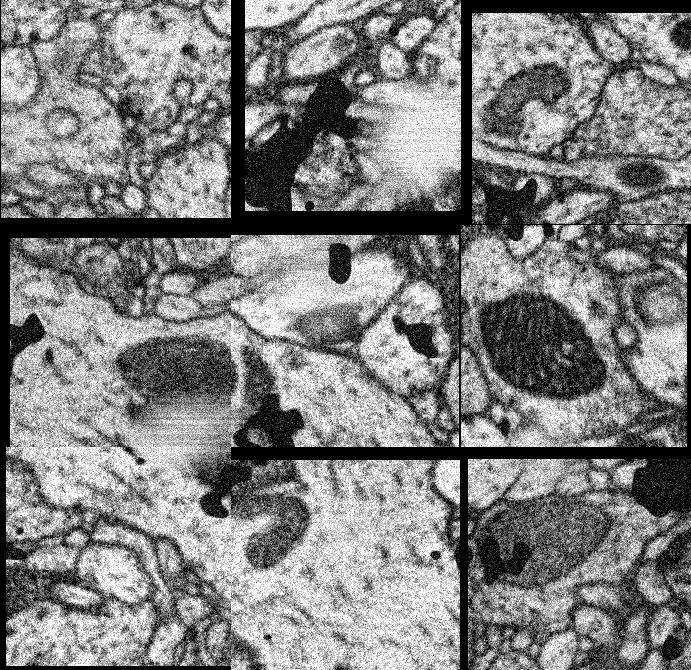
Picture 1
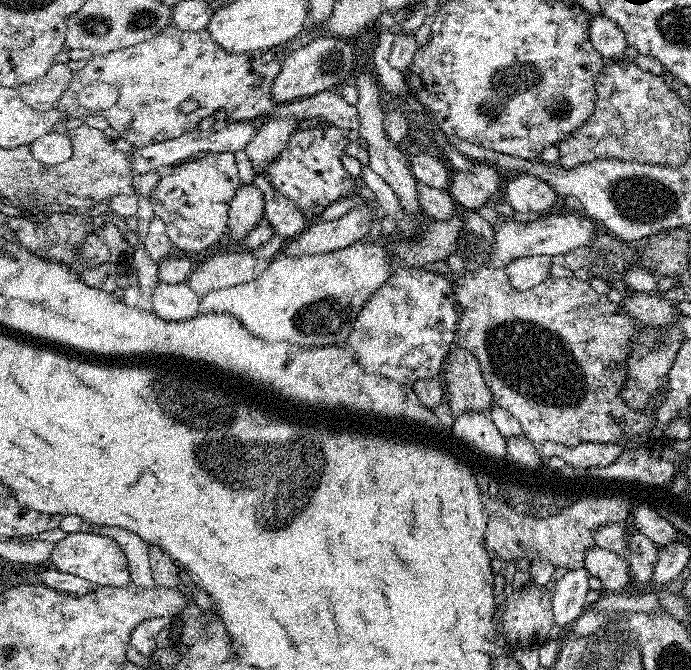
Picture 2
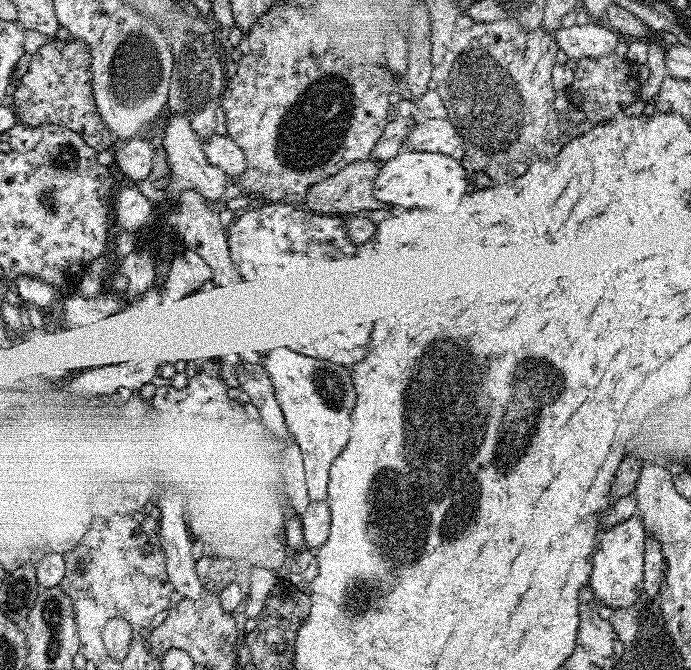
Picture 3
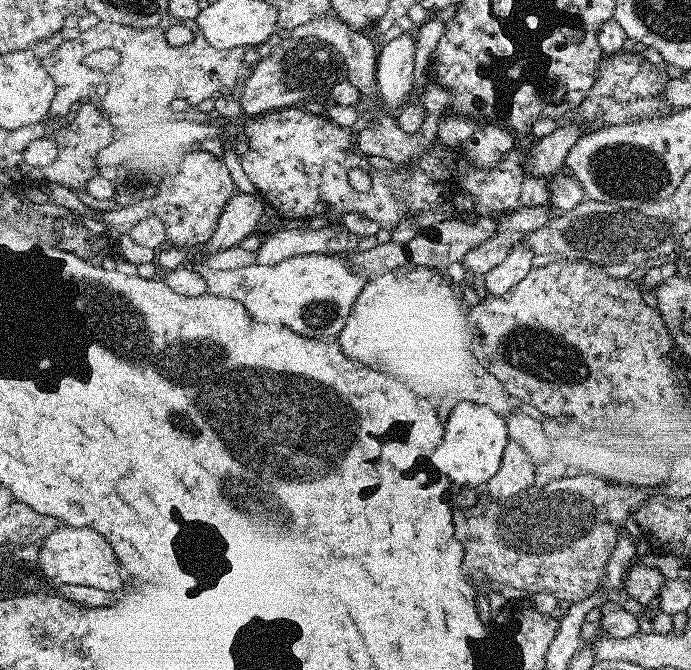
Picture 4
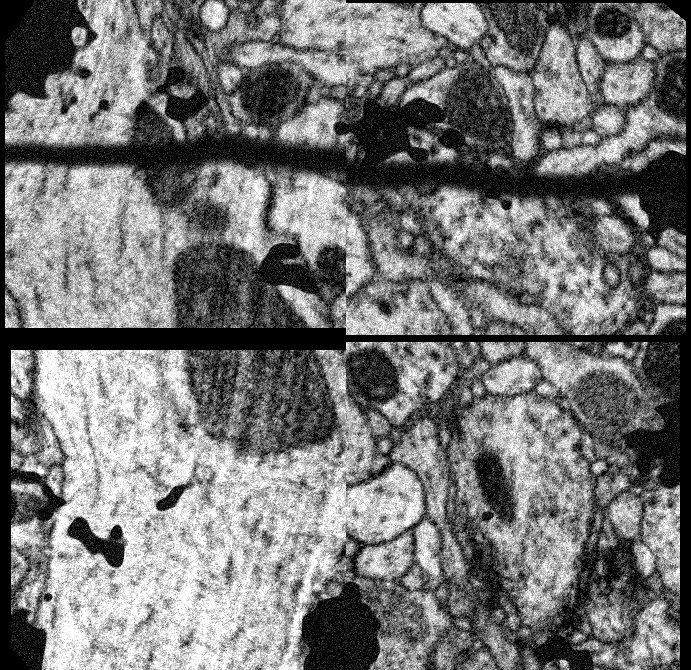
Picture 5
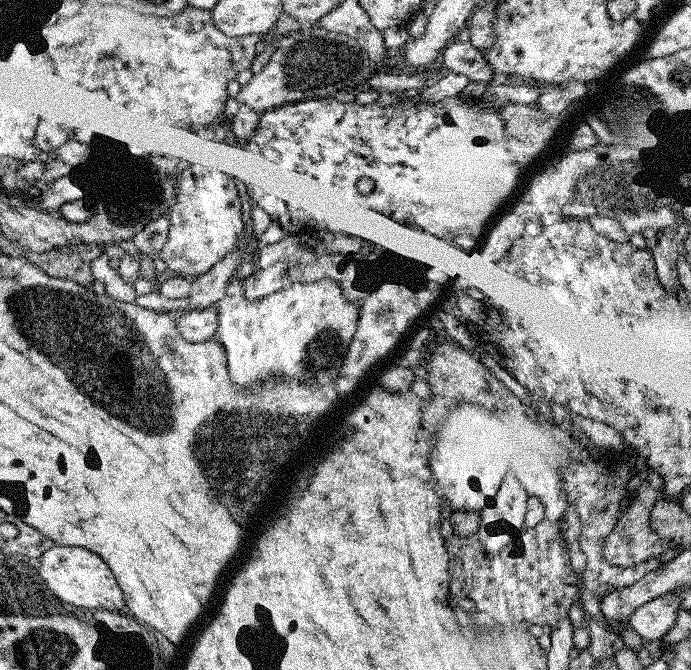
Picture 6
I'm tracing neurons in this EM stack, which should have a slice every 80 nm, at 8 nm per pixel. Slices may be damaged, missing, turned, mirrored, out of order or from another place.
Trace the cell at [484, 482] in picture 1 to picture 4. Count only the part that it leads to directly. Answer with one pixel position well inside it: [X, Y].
[476, 441]

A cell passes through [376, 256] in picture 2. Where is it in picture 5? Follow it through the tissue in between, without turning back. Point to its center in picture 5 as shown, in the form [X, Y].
[338, 239]

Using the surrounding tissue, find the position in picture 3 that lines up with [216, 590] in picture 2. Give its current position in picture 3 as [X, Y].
[622, 419]

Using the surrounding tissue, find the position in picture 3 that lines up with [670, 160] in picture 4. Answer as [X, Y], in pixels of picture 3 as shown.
[116, 38]

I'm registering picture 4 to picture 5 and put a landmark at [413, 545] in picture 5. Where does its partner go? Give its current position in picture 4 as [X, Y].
[521, 457]

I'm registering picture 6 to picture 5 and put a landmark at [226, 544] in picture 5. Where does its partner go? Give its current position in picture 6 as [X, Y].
[333, 610]

